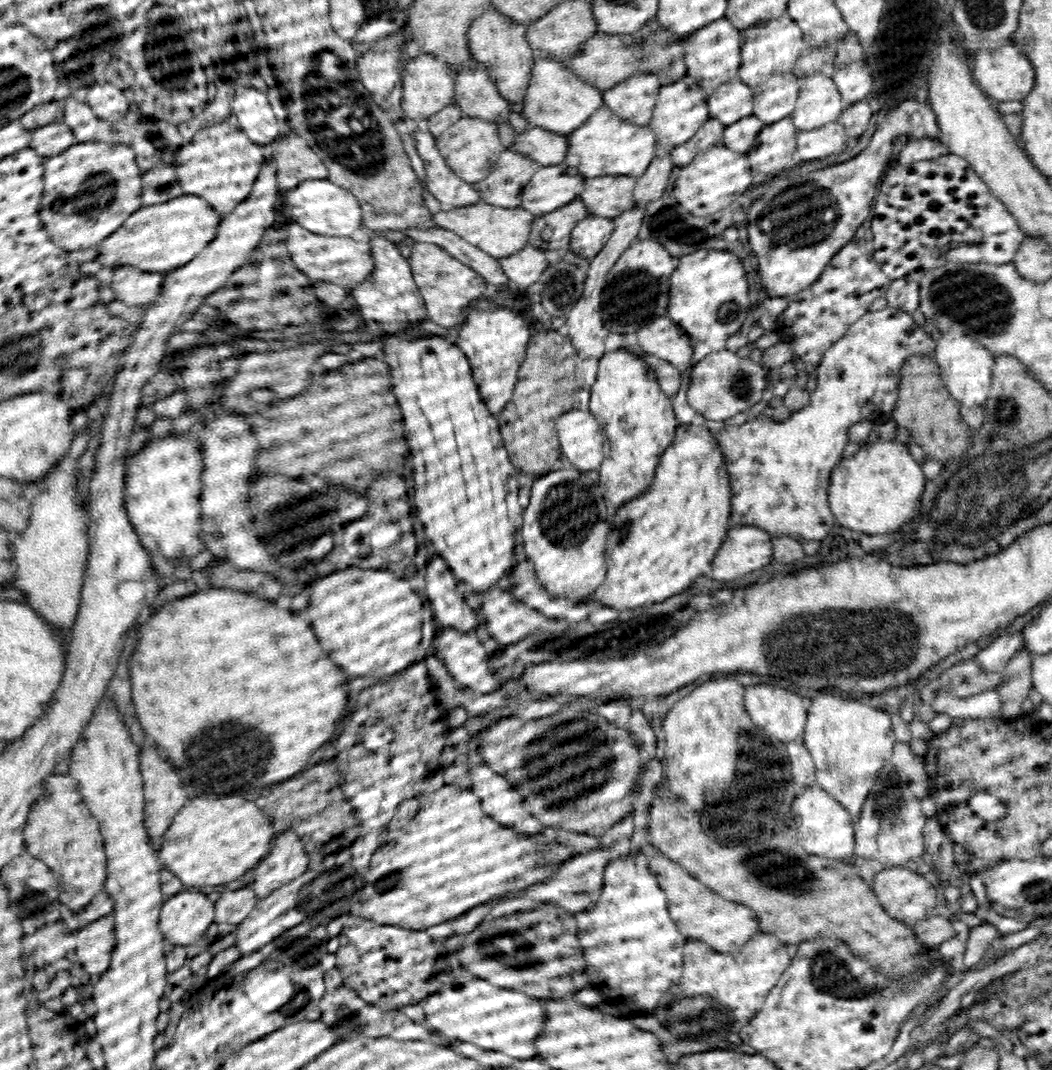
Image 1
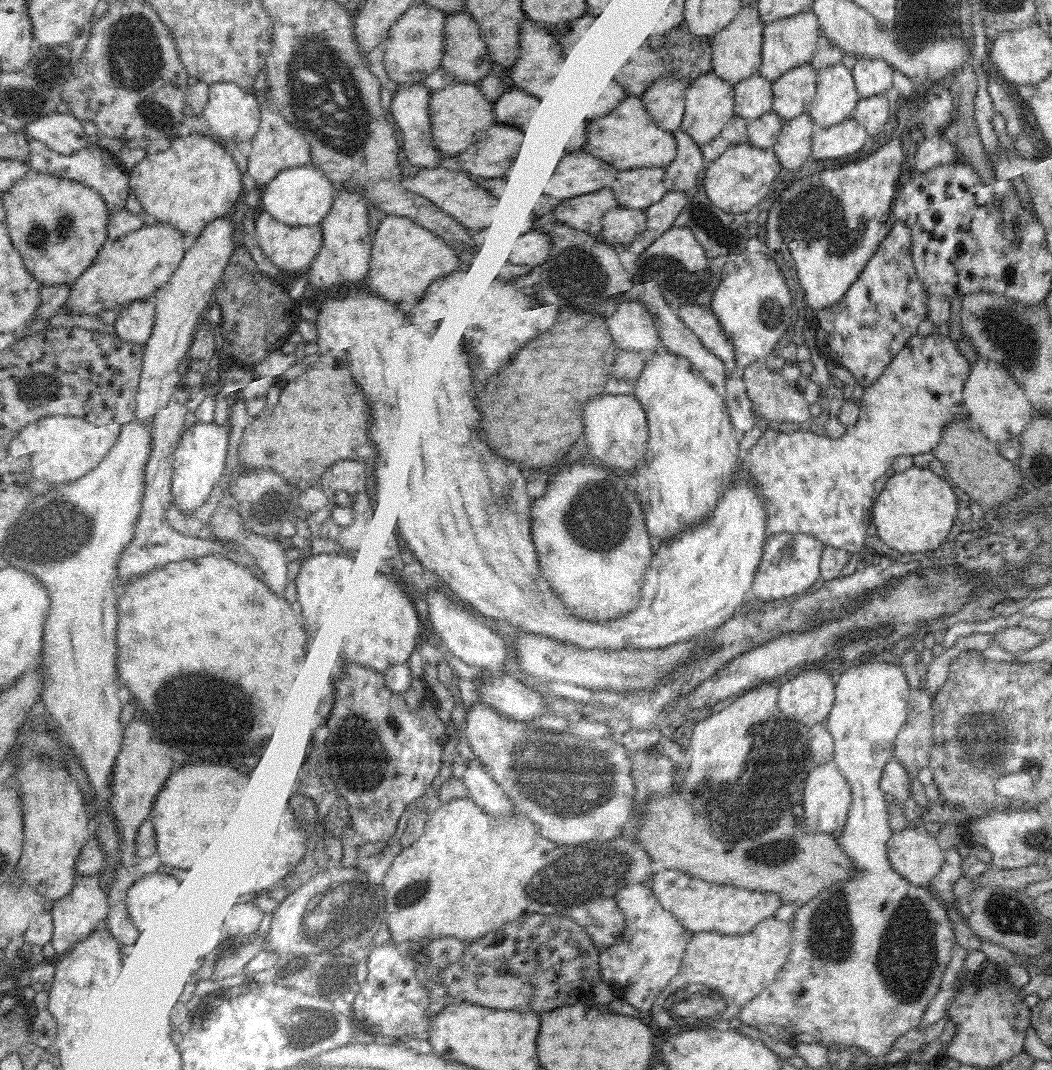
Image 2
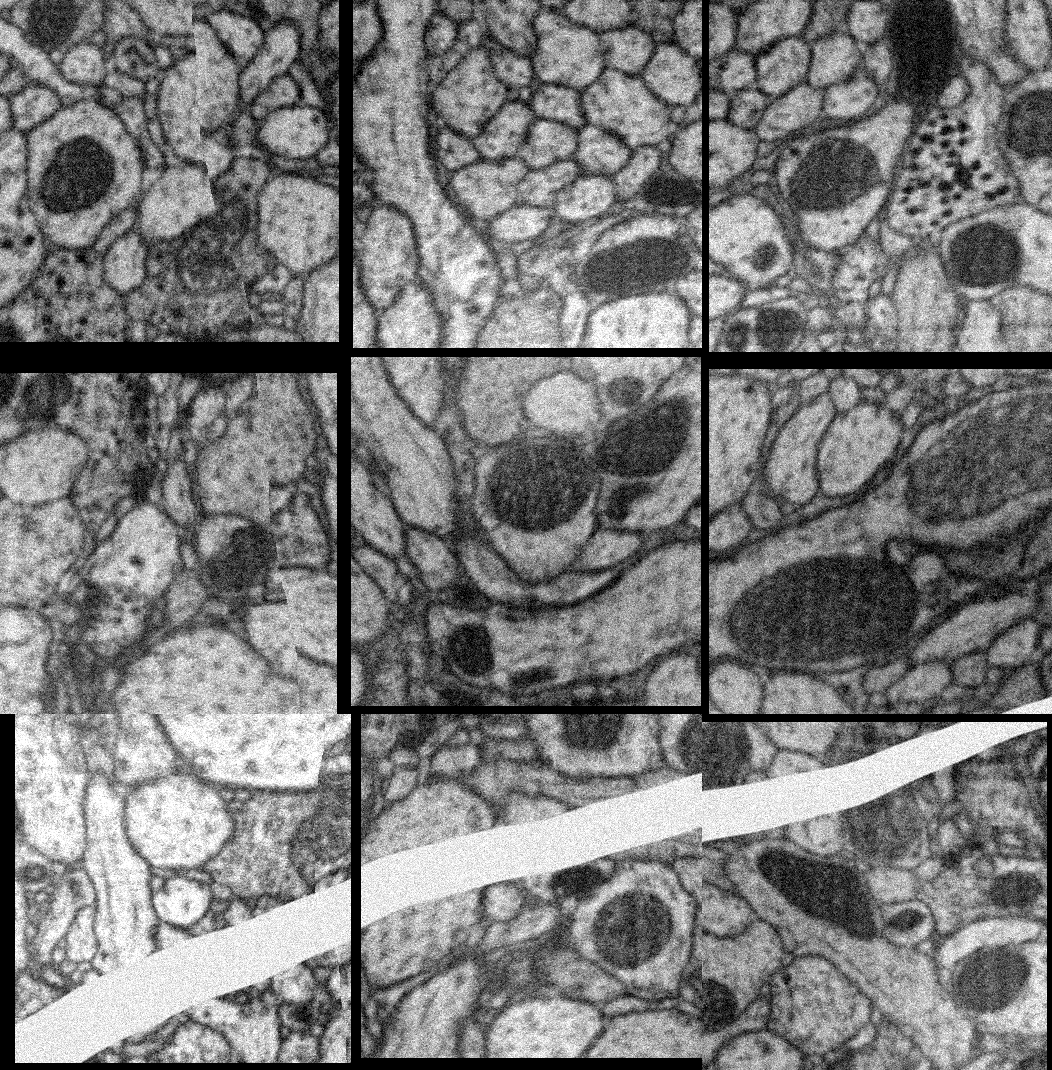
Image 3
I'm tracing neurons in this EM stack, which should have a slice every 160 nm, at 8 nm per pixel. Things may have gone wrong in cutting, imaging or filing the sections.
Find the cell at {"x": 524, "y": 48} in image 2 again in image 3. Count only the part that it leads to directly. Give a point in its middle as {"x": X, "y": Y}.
{"x": 570, "y": 54}

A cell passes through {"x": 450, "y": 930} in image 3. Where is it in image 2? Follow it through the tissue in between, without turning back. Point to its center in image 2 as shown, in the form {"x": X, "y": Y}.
{"x": 469, "y": 873}

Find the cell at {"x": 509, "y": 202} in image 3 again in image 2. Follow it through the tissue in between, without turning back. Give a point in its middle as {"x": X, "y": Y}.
{"x": 458, "y": 196}

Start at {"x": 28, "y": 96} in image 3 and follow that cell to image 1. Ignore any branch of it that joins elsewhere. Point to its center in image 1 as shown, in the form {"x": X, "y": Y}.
{"x": 54, "y": 140}

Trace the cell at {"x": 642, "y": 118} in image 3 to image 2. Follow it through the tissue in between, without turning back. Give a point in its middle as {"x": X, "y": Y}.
{"x": 626, "y": 138}

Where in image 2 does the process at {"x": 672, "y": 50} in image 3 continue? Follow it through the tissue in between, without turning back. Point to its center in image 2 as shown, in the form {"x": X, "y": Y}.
{"x": 710, "y": 105}

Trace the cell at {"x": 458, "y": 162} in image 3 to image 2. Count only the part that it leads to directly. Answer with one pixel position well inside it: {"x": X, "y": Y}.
{"x": 410, "y": 106}

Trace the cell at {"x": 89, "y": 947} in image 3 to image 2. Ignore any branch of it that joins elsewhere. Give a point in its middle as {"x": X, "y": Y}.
{"x": 87, "y": 907}

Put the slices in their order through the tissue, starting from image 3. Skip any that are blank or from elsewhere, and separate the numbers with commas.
3, 1, 2

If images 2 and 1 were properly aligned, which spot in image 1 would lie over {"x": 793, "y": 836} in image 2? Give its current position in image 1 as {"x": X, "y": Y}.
{"x": 781, "y": 845}

